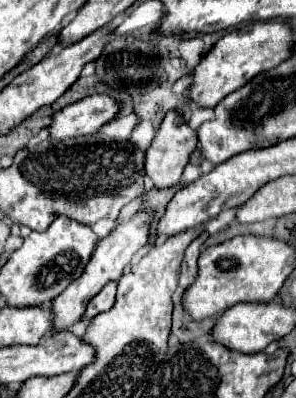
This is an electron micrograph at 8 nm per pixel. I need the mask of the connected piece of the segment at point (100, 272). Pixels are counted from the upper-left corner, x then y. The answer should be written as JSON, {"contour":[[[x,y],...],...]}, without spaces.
{"contour":[[[137,213],[131,221],[115,227],[105,239],[99,241],[99,245],[95,247],[83,275],[79,279],[75,279],[53,303],[51,303],[51,311],[55,315],[55,331],[67,331],[71,325],[75,325],[77,321],[83,319],[87,303],[103,289],[103,285],[107,281],[117,281],[125,269],[125,265],[131,261],[133,253],[137,253],[149,239],[149,221],[151,221],[151,213]]]}

